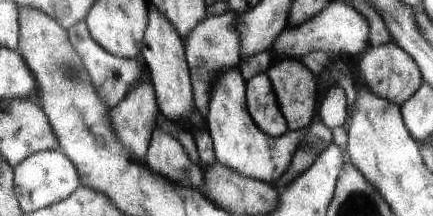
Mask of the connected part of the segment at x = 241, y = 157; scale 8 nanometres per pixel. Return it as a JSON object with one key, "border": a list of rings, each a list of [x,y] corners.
{"border":[[[238,69],[226,70],[215,78],[211,86],[206,130],[212,137],[216,159],[225,168],[238,172],[240,176],[274,185],[286,173],[308,128],[298,131],[289,129],[280,138],[273,138],[267,132],[260,131],[247,110],[246,89],[246,80]]]}

